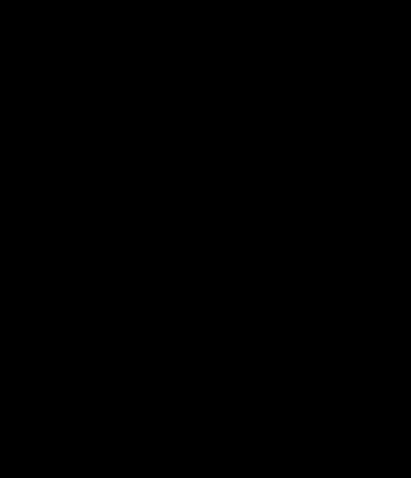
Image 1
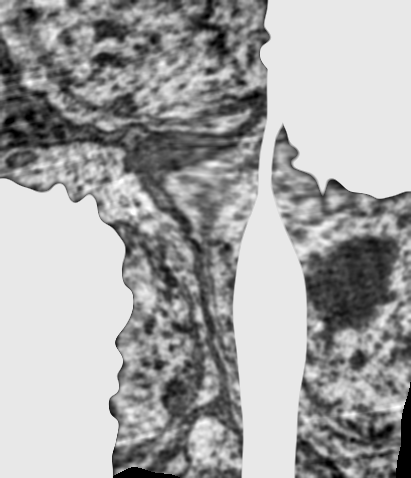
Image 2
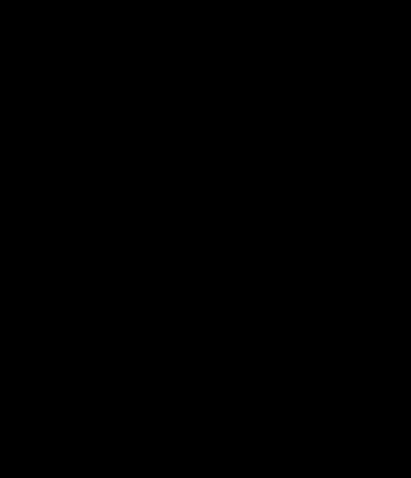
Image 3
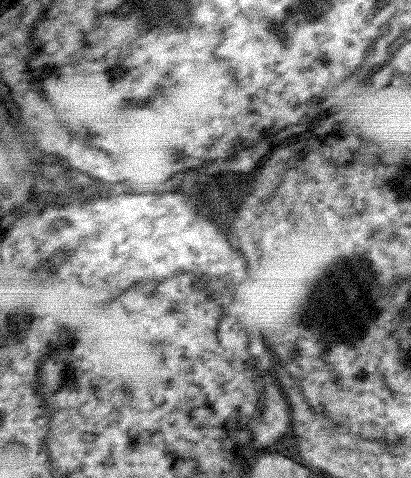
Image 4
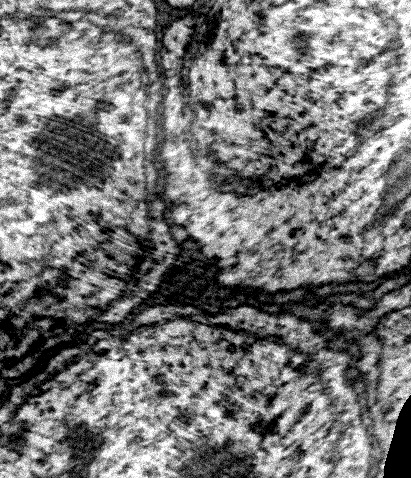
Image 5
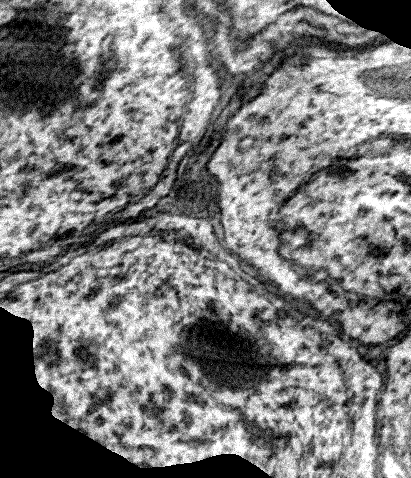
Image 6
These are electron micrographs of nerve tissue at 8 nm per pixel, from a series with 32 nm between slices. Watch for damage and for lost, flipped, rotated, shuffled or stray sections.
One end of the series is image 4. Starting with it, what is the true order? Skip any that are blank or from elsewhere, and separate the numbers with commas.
4, 2, 5, 6

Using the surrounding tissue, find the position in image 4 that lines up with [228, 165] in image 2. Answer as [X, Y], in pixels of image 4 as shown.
[254, 200]

